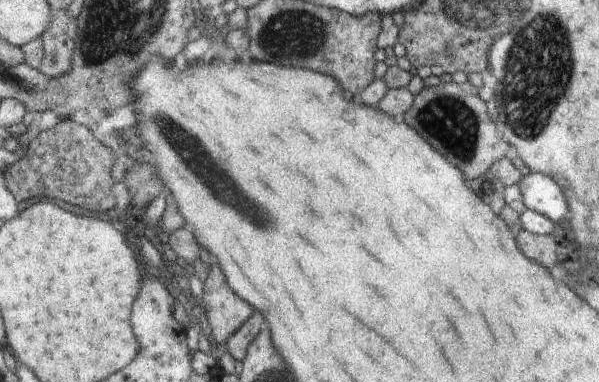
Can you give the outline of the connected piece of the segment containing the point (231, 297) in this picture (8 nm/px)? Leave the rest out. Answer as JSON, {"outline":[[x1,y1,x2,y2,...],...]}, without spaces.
{"outline":[[214,263,210,266,210,275,204,283,202,296,199,299,206,303,206,317,214,341,225,343,248,319,254,309,236,297,224,281,222,271]]}

